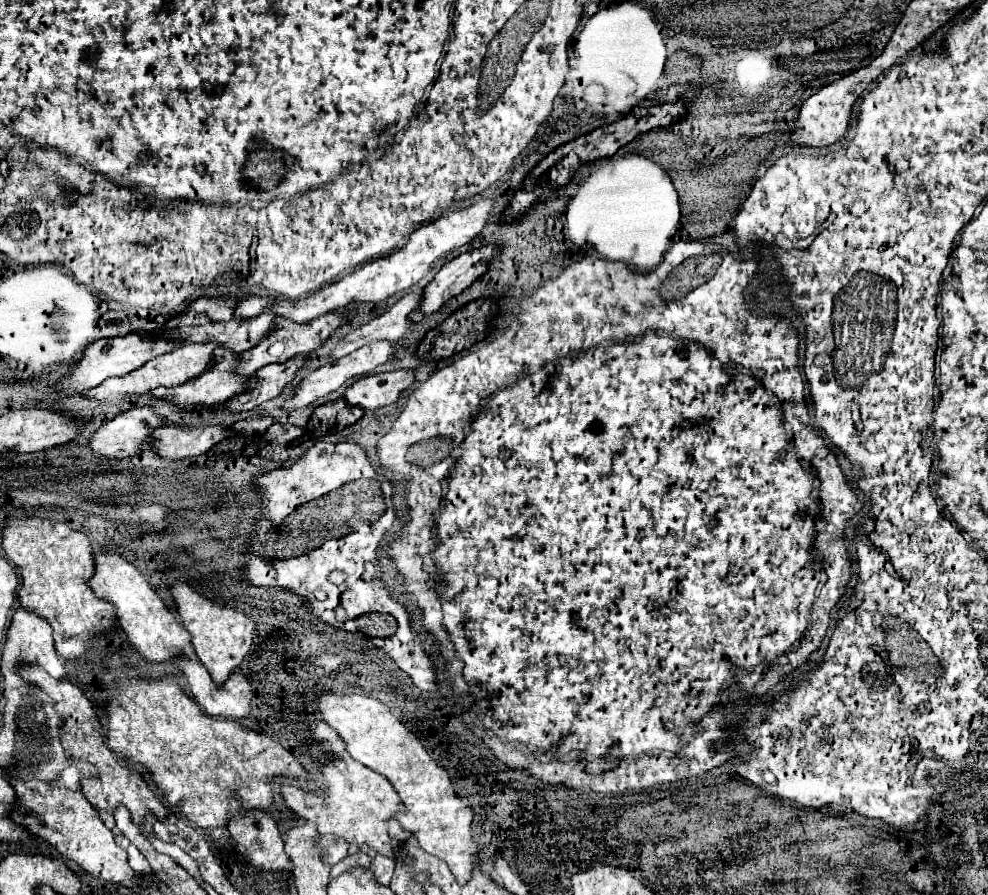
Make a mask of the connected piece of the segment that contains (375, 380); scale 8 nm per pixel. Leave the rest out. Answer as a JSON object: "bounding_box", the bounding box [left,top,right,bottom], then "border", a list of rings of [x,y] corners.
{"bounding_box":[344,370,412,410],"border":[[[406,370],[370,374],[358,382],[354,382],[344,398],[350,406],[360,406],[364,410],[376,410],[388,404],[394,404],[398,396],[410,388],[412,384],[406,380]]]}

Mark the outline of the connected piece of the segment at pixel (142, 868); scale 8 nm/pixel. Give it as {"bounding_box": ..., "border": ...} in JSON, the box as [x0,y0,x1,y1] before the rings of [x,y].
{"bounding_box":[126,846,152,874],"border":[[[136,846],[126,848],[126,852],[128,852],[128,864],[130,864],[130,868],[132,868],[134,872],[138,872],[138,874],[144,874],[144,872],[152,874],[150,864],[148,864],[148,862],[146,862],[146,858],[138,852],[138,848],[136,848]]]}

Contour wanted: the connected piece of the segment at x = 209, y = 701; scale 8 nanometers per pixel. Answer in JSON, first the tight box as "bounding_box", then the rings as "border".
{"bounding_box":[176,654,252,720],"border":[[[180,654],[176,662],[186,674],[190,690],[206,714],[228,720],[246,718],[250,714],[252,692],[246,676],[232,672],[232,676],[224,682],[224,688],[216,688],[216,684],[212,684],[212,678],[208,676],[208,670],[196,656]]]}

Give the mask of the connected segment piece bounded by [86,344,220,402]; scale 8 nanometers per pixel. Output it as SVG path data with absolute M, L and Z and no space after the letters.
M184 344L176 352L168 352L168 354L156 356L148 364L128 372L122 378L104 380L100 386L88 390L86 396L98 398L100 402L118 402L118 400L130 400L132 396L138 396L138 394L148 394L148 392L152 392L154 388L160 388L160 386L184 384L184 382L200 376L200 372L204 372L204 368L208 368L208 364L212 362L212 352L218 346L220 344Z

